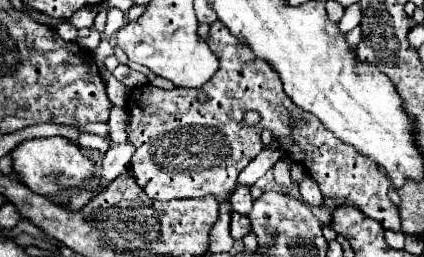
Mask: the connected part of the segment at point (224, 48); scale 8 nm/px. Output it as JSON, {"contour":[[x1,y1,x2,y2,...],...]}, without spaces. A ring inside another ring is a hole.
{"contour":[[215,21,205,41,219,59,219,69,207,85,199,89,175,87,165,91,147,83,137,89,139,97,133,93,133,105,131,97,127,101,131,117,127,133,129,141,137,145,131,169,147,195,159,201,211,195,219,205,227,203,229,207,239,173,261,153,261,132,269,129,281,149,315,179,325,197,347,199,385,229,401,231,399,211,387,197,389,177,375,161,365,159,355,147,345,145,329,133,315,115,291,103,279,83,279,75,265,61,257,59,249,47,237,41,223,23],[245,111,257,111,261,115,259,127,243,123],[297,129,299,133,295,133]]}

